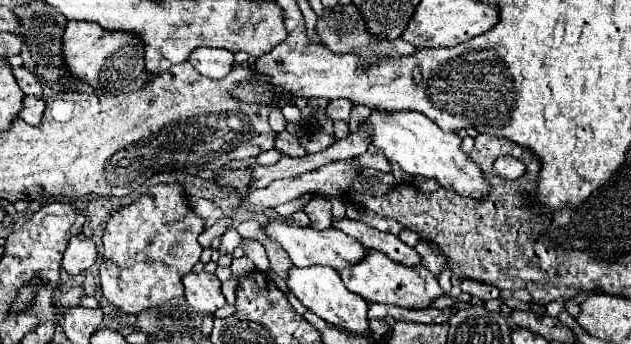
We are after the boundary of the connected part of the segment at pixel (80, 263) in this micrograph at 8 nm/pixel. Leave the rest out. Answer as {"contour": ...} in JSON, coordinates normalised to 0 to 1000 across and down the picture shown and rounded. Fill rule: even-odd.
{"contour":[[[133,680],[117,686],[108,703],[108,721],[98,744],[98,779],[111,802],[120,802],[120,797],[139,785],[149,762],[152,762],[152,709],[143,692],[136,692]]]}

